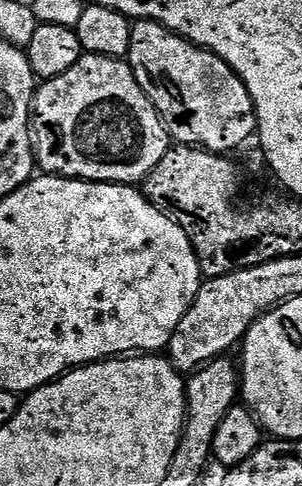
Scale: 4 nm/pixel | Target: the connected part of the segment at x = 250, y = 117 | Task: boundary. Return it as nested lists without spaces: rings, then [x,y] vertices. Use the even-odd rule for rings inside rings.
[[[141,19],[132,23],[130,33],[130,49],[126,62],[132,66],[138,85],[150,97],[154,109],[159,113],[160,120],[168,130],[169,136],[177,144],[190,147],[202,147],[206,151],[217,153],[232,153],[235,147],[240,147],[248,138],[257,134],[256,110],[252,104],[250,93],[244,82],[212,51],[205,47],[196,47],[189,39],[175,35],[153,19]]]

